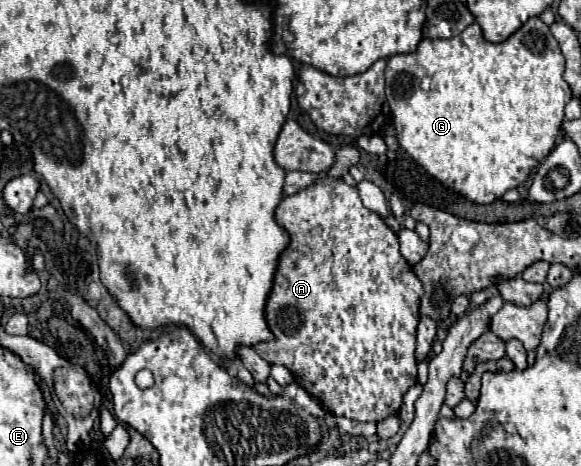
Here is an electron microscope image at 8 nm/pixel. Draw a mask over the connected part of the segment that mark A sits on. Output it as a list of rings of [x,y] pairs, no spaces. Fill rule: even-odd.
[[[326,173],[320,175],[320,179],[314,185],[310,185],[308,189],[302,189],[296,195],[284,197],[276,209],[276,221],[290,233],[290,245],[286,247],[286,251],[280,257],[280,265],[278,265],[278,271],[274,277],[274,289],[266,303],[266,319],[268,319],[272,333],[276,335],[276,341],[258,343],[254,347],[256,353],[270,365],[274,365],[274,363],[284,365],[294,375],[294,381],[302,389],[306,389],[314,399],[318,399],[324,405],[324,409],[328,409],[332,415],[338,415],[338,417],[344,415],[354,421],[374,421],[374,423],[382,421],[390,415],[396,415],[402,405],[402,397],[404,397],[406,389],[410,389],[416,383],[414,343],[416,343],[416,325],[420,321],[418,307],[420,307],[420,297],[424,293],[422,281],[416,277],[410,263],[398,251],[398,235],[384,223],[384,219],[378,213],[374,213],[362,205],[356,187],[346,185],[342,179],[328,177]]]

